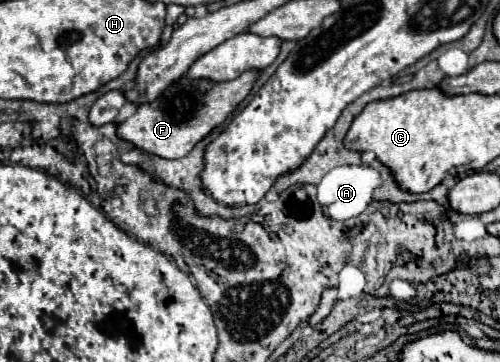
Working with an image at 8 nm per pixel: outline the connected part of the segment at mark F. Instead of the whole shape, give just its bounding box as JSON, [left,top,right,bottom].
[117,70,257,158]

